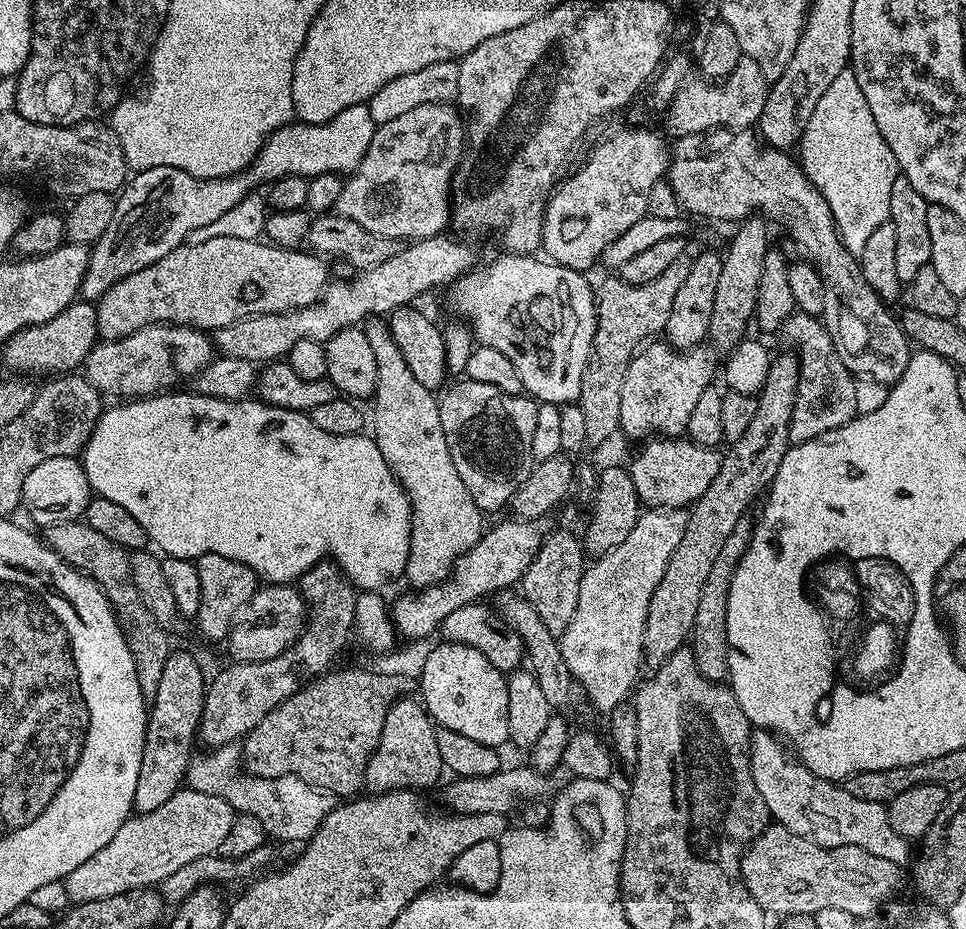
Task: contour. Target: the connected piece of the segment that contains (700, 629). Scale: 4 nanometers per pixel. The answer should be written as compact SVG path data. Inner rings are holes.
M745 518L734 526L730 538L722 545L722 551L718 554L718 562L714 562L714 567L710 570L710 575L706 578L706 586L702 586L702 595L698 598L698 610L694 613L694 626L690 637L690 647L692 657L698 666L698 670L707 680L720 682L728 675L728 643L726 642L726 598L730 590L732 575L744 557L744 551L748 548L748 543L752 537L754 527L753 521Z

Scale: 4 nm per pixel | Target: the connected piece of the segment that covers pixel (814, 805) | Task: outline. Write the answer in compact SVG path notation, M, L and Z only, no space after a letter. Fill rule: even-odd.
M767 730L753 731L752 740L748 743L748 761L750 774L754 778L754 786L758 786L758 794L762 794L762 802L766 802L768 815L775 823L823 848L858 846L866 850L866 854L886 858L886 862L894 862L898 866L909 863L910 842L905 836L898 834L894 826L890 826L888 809L885 805L878 802L862 802L862 798L854 798L854 794L850 794L839 783L814 775L806 765L800 763L795 755L788 756L787 751L789 752L789 749L785 741L779 735Z

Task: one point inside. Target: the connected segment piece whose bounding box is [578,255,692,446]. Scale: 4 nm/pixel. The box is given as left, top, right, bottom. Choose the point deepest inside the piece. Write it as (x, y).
(628, 316)

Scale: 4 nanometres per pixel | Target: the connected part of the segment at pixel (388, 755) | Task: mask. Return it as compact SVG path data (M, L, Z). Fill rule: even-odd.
M401 698L390 706L382 726L382 738L373 750L364 771L367 791L372 794L397 790L425 790L431 784L439 785L440 772L445 771L442 754L438 754L437 725L424 710L419 699Z

